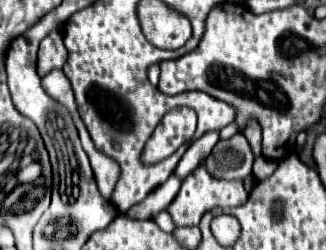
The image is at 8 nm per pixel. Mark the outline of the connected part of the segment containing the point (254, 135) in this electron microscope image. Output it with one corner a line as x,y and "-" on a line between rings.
251,121
245,129
245,135
247,135
247,141
251,143
251,149
253,149
253,155
259,157
261,155
261,129
255,121

